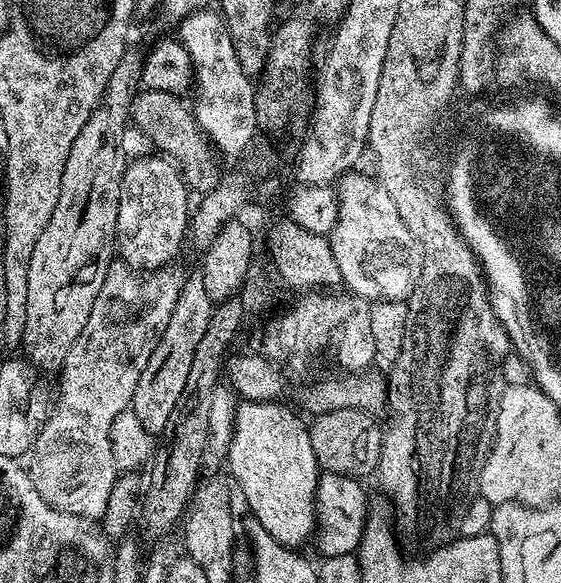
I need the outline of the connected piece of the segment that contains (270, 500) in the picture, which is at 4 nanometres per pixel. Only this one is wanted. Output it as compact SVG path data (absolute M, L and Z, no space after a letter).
M243 399L241 401L242 405L235 407L233 409L233 414L234 414L234 427L233 427L233 432L231 434L231 440L230 440L230 445L228 448L226 448L225 452L224 452L224 458L226 458L227 462L230 463L230 472L232 475L234 475L234 480L233 483L236 485L237 488L237 484L238 483L238 488L240 491L242 491L242 496L244 499L246 499L246 504L248 507L250 507L250 513L249 515L251 517L253 517L253 519L256 519L260 522L260 526L264 526L264 530L268 530L268 534L272 534L272 538L276 538L276 542L280 542L282 545L284 545L286 548L292 548L295 550L301 549L303 546L301 545L302 543L305 542L306 539L311 537L313 537L315 535L316 532L316 513L314 510L314 501L317 497L318 494L318 478L320 475L320 469L318 466L318 463L316 462L316 454L312 454L312 442L310 441L310 430L307 424L307 421L304 419L303 421L301 420L300 417L298 416L293 416L292 413L289 412L288 409L284 408L280 403L280 402L275 402L273 400L247 400L247 399Z

